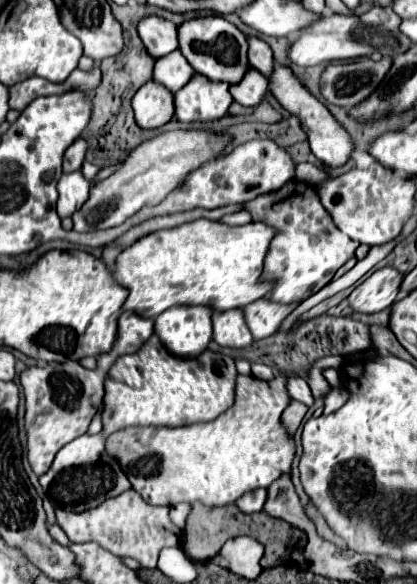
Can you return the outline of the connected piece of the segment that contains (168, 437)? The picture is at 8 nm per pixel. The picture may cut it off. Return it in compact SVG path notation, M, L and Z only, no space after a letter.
M279 373L273 381L261 381L251 375L237 377L235 403L217 419L207 423L195 423L187 427L127 427L111 433L105 439L105 451L117 459L121 471L131 481L131 487L151 505L177 505L199 501L207 507L219 507L235 503L247 491L269 487L281 473L291 471L295 457L293 439L281 425L281 413L289 405L291 397L285 389L285 377L293 373Z

